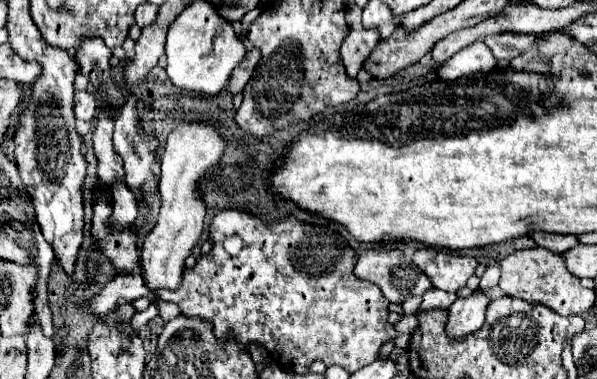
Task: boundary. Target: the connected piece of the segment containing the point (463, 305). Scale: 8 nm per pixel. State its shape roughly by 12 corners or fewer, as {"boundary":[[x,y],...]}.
{"boundary":[[476,290],[450,308],[448,334],[468,336],[484,326],[492,300]]}

